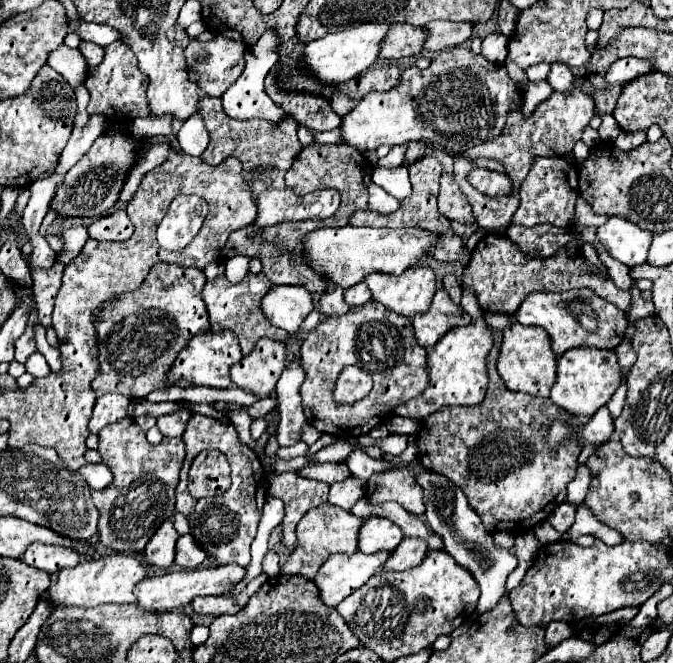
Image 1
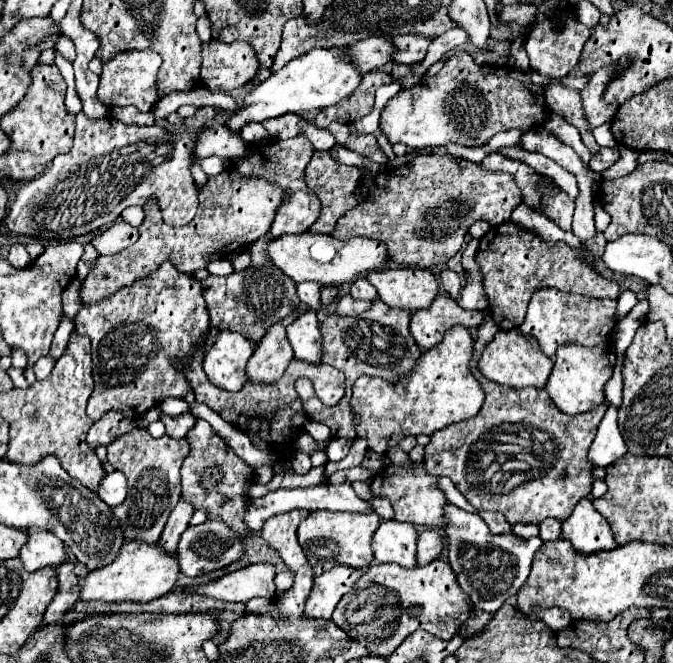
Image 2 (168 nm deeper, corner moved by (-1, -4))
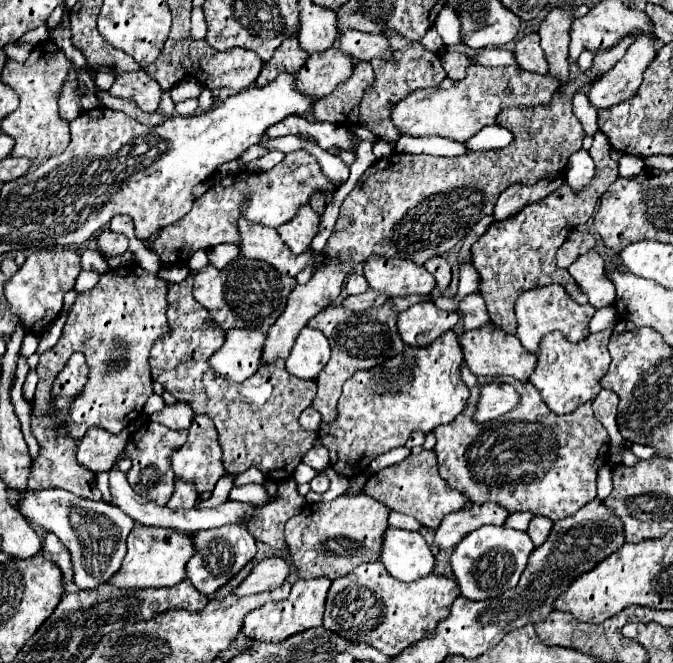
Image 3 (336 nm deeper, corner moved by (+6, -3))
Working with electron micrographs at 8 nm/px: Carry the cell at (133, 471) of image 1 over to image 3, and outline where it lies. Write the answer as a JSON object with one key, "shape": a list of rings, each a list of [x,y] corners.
{"shape":[[[148,422],[136,434],[130,436],[126,454],[132,460],[132,468],[126,476],[128,476],[130,486],[138,494],[148,496],[150,500],[154,500],[160,506],[168,504],[168,500],[174,492],[174,472],[170,466],[170,456],[174,450],[182,448],[182,444],[186,442],[186,436],[188,436],[188,430],[170,430],[158,422]]]}

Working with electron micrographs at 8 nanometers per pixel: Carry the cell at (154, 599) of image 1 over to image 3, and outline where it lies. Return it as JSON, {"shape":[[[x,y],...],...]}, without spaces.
{"shape":[[[272,556],[272,558],[262,560],[260,564],[256,564],[256,568],[238,586],[238,590],[234,594],[236,596],[248,596],[248,594],[274,590],[274,588],[280,588],[288,576],[290,576],[290,564],[284,558]]]}

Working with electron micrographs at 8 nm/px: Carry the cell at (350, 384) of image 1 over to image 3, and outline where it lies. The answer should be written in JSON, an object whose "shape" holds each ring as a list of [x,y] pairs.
{"shape":[[[448,330],[426,348],[406,346],[400,356],[390,358],[388,362],[384,362],[384,366],[356,372],[344,384],[342,396],[338,400],[336,420],[330,424],[322,422],[318,430],[320,442],[330,452],[330,466],[342,476],[352,478],[358,472],[366,470],[376,456],[388,452],[390,448],[404,446],[414,430],[432,432],[440,424],[450,424],[464,410],[466,400],[470,396],[466,384],[460,378],[460,366],[462,366],[462,348],[458,344],[458,336],[452,330]]]}

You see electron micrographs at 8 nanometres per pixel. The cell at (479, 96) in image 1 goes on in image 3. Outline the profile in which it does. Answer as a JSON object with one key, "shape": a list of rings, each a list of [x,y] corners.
{"shape":[[[470,66],[468,74],[462,82],[454,84],[446,78],[440,86],[430,88],[430,90],[416,90],[408,98],[398,102],[392,108],[392,122],[402,134],[408,134],[408,136],[444,136],[444,138],[450,138],[450,140],[456,140],[456,142],[466,142],[468,138],[478,134],[484,126],[494,124],[498,112],[504,110],[504,108],[548,104],[550,98],[554,96],[554,92],[558,90],[558,86],[560,86],[560,80],[556,80],[548,72],[546,74],[532,74],[532,72],[518,70],[514,66],[498,66],[498,68]]]}

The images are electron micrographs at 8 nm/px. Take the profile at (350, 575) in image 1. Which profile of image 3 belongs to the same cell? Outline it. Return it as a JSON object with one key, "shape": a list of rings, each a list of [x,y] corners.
{"shape":[[[312,578],[312,580],[296,580],[292,586],[292,592],[286,600],[282,602],[268,602],[262,608],[250,612],[244,620],[242,632],[250,640],[260,640],[260,642],[282,642],[298,632],[322,626],[322,614],[324,614],[324,602],[326,602],[326,592],[330,588],[330,580],[326,578]]]}

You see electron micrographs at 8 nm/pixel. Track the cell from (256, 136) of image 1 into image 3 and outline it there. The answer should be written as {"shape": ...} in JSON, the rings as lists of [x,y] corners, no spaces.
{"shape":[[[306,206],[298,212],[298,216],[292,222],[280,226],[278,234],[294,254],[300,254],[308,252],[310,242],[318,234],[318,230],[320,230],[320,214],[312,212],[312,208]]]}

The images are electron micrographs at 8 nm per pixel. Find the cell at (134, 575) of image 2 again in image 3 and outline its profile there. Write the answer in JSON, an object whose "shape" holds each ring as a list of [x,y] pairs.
{"shape":[[[136,524],[128,536],[128,554],[122,568],[108,580],[108,584],[114,584],[116,588],[158,588],[178,584],[186,578],[186,562],[194,556],[194,552],[196,548],[188,534]]]}

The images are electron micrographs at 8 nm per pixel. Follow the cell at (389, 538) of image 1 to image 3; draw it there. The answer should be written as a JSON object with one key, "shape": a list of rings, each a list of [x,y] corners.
{"shape":[[[392,526],[384,534],[380,562],[402,582],[412,582],[434,572],[434,552],[422,534]]]}

